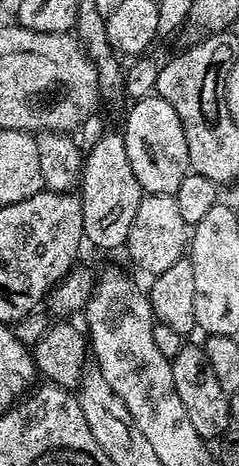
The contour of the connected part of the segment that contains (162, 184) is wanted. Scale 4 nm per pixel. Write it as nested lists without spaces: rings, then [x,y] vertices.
[[[155,95],[133,100],[131,104],[124,117],[122,132],[130,168],[134,170],[134,179],[138,179],[145,194],[174,195],[182,179],[190,171],[182,119],[178,119],[174,107],[170,107],[166,99]]]

